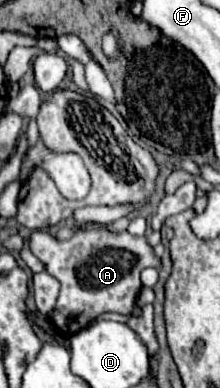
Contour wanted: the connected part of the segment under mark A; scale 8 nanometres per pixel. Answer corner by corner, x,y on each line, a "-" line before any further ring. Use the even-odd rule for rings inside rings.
80,224
76,226
76,234
66,242
56,242
56,238
42,230
36,230
30,236
30,250
44,262
46,272
62,284
52,324
64,334
74,334
106,312
130,316
142,290
140,272
144,268
162,268
162,260
154,254
154,246
150,246
146,238
136,238
128,232
112,234
108,230
80,230

